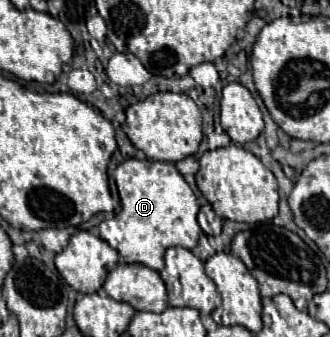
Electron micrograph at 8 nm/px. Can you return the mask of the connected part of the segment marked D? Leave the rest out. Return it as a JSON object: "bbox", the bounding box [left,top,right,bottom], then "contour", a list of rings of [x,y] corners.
{"bbox":[99,158,202,272],"contour":[[[129,158],[117,166],[115,182],[121,196],[121,212],[99,224],[99,236],[119,252],[123,262],[143,264],[159,272],[163,270],[167,248],[195,248],[202,233],[197,224],[197,198],[173,164]]]}

